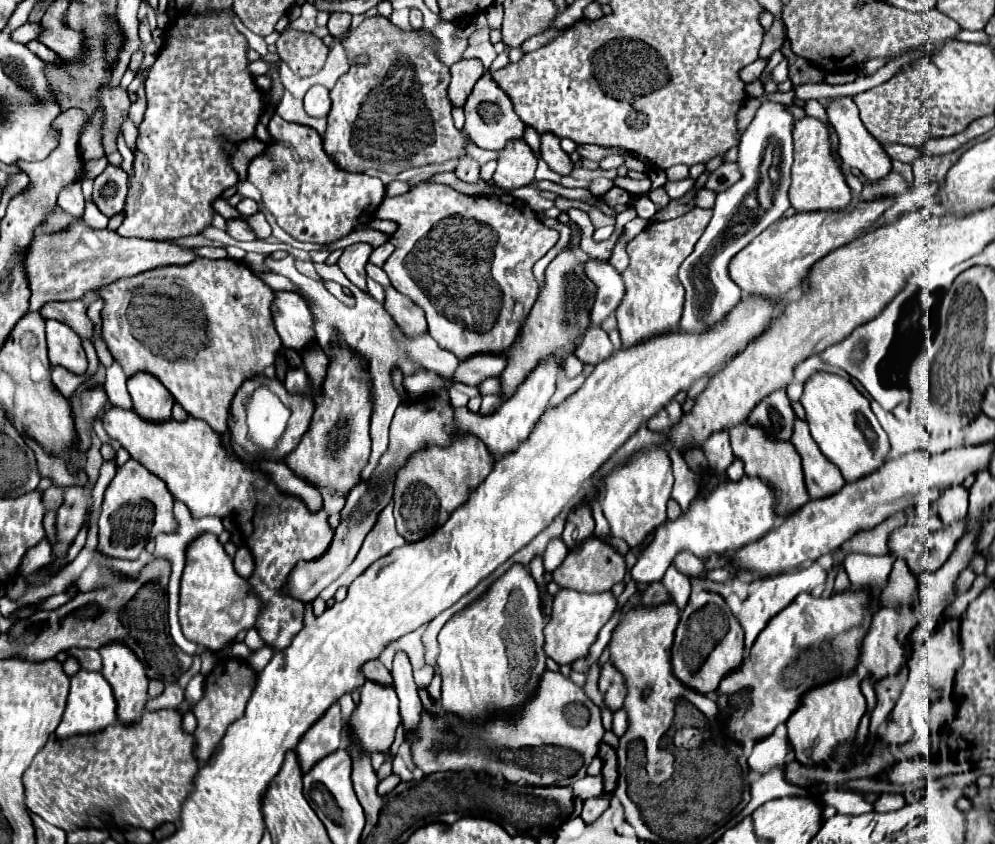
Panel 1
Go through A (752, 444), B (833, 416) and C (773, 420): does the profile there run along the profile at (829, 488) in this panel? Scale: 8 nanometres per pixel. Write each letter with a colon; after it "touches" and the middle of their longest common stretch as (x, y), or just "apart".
A: touches (802, 469)
B: touches (823, 453)
C: touches (793, 430)

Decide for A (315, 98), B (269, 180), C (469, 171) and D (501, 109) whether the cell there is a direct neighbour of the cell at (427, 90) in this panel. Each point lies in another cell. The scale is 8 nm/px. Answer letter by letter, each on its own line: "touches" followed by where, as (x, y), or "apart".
A: touches (330, 103)
B: touches (335, 163)
C: touches (469, 155)
D: touches (477, 145)

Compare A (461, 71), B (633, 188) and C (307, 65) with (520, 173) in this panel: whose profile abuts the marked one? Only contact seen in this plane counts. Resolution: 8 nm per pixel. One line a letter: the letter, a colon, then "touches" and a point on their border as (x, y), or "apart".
A: apart
B: apart
C: apart

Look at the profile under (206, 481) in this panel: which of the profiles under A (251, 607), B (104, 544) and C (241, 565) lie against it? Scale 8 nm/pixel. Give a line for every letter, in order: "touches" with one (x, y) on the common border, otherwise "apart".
A: touches (257, 598)
B: touches (155, 476)
C: touches (252, 559)

